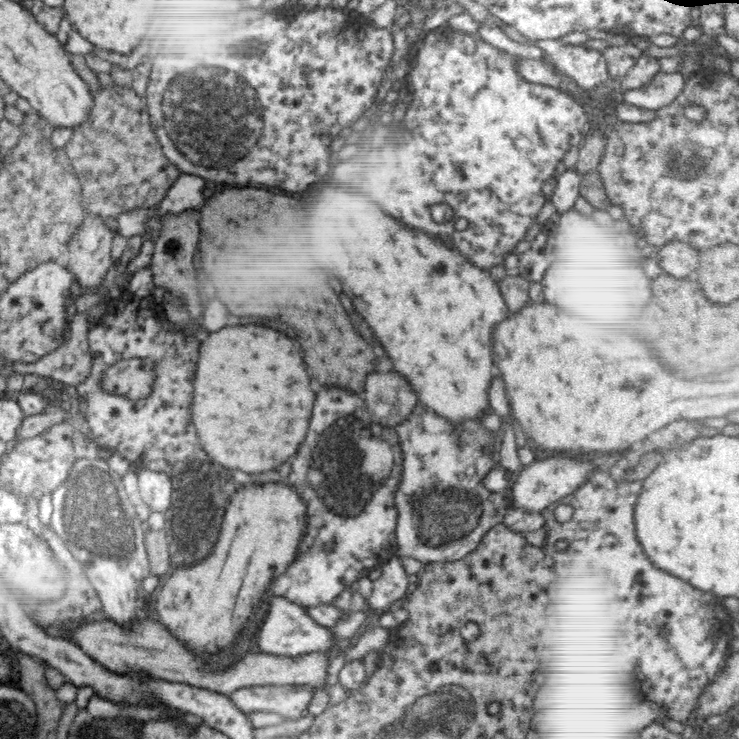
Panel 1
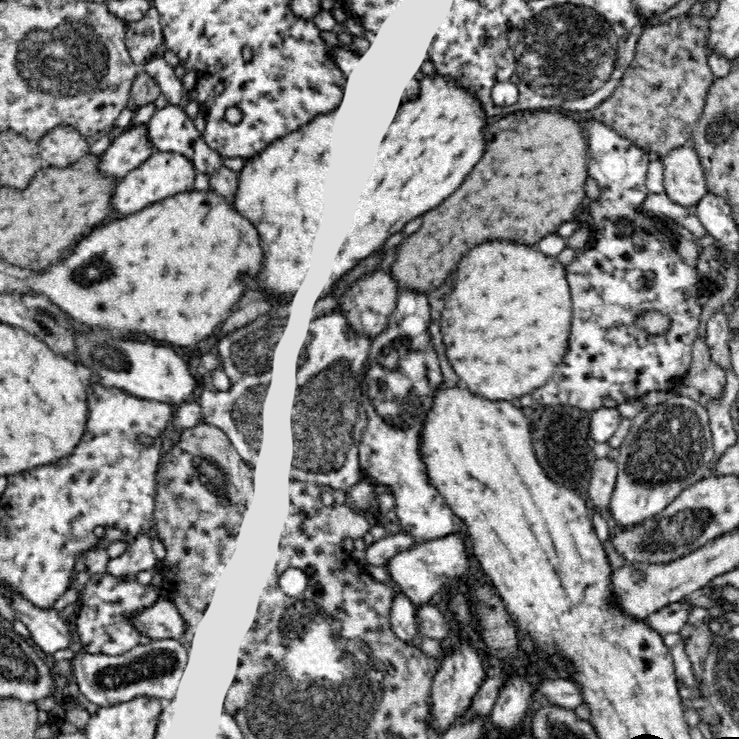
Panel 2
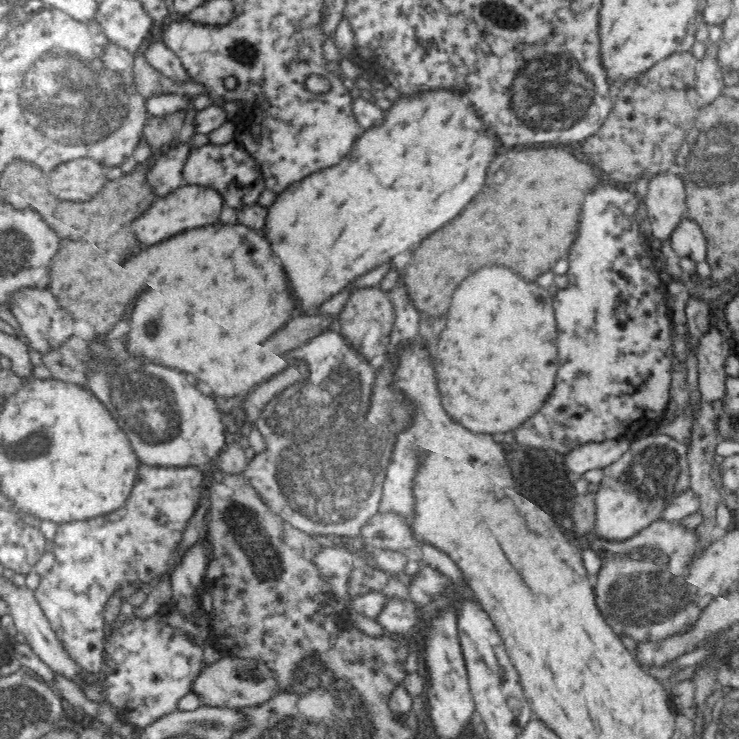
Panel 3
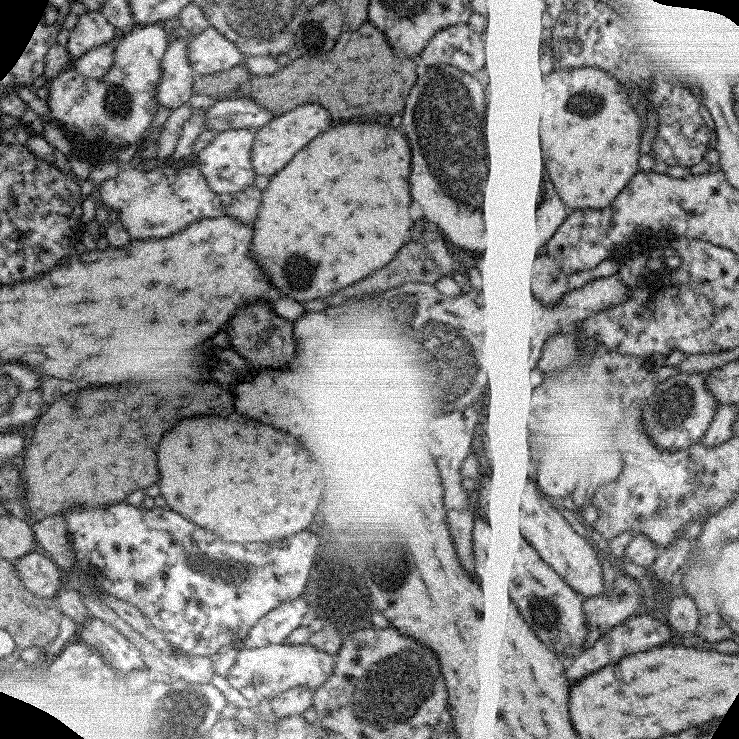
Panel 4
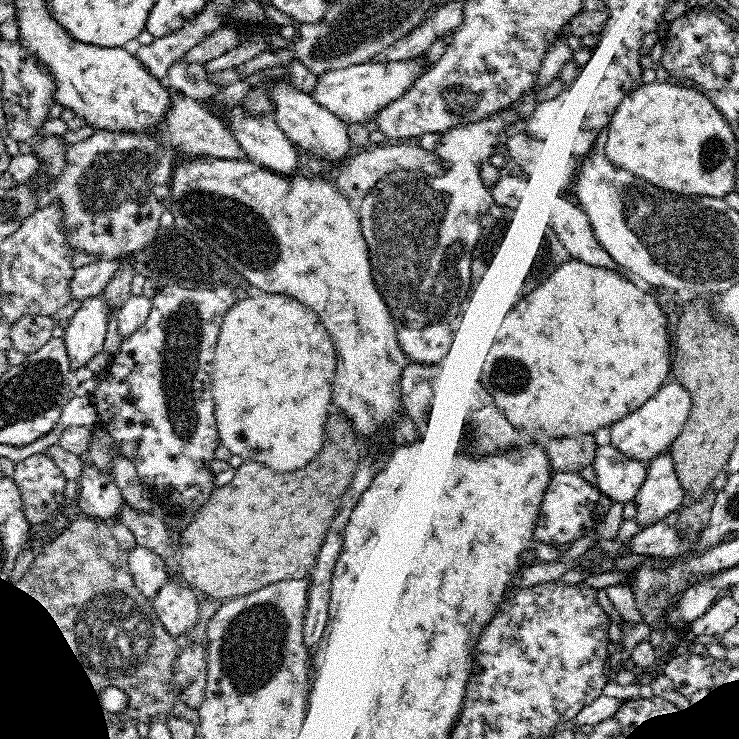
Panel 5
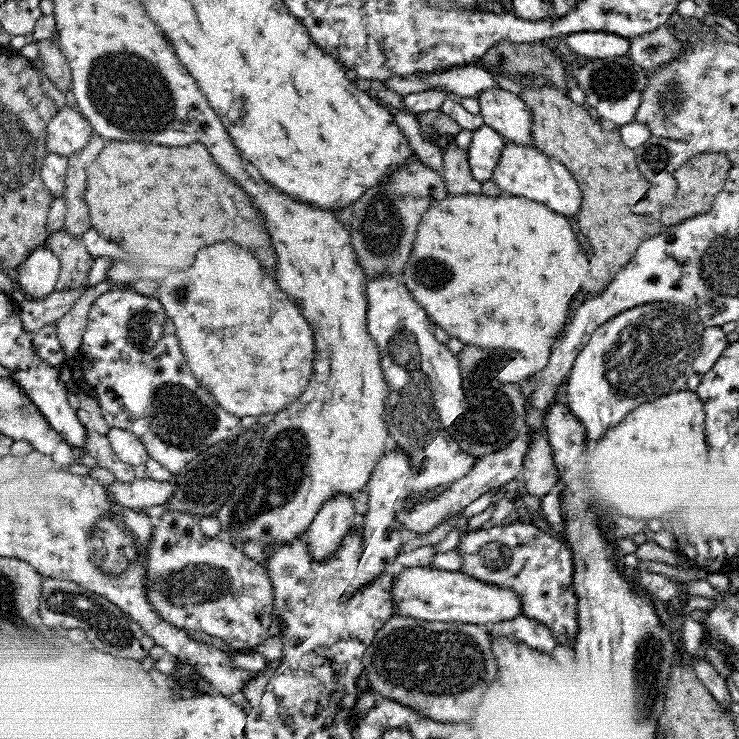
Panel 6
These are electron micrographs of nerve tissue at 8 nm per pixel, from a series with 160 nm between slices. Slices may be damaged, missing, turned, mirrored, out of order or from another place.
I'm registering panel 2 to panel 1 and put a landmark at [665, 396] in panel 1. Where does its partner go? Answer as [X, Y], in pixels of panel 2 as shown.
[59, 289]

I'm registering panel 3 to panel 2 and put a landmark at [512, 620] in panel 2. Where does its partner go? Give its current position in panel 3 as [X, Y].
[514, 673]

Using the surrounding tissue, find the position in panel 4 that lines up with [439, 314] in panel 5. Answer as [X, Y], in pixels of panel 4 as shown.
[327, 323]

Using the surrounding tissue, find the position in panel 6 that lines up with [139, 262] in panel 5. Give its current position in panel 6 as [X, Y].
[155, 495]

